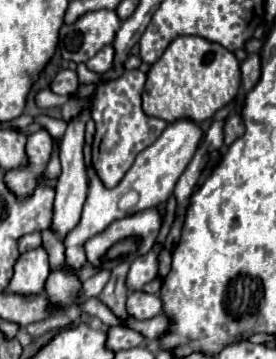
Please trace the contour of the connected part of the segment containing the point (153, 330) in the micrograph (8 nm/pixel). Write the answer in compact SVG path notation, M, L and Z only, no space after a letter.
M162 313L156 315L154 319L148 319L148 321L136 321L134 317L128 317L126 325L132 327L134 331L142 333L148 341L156 341L160 337L160 333L164 333L164 329L168 329L168 319Z

